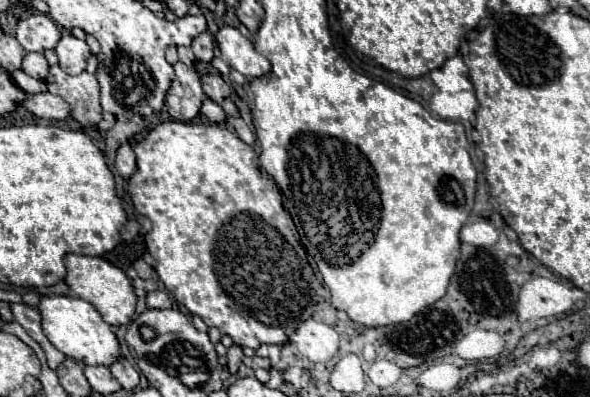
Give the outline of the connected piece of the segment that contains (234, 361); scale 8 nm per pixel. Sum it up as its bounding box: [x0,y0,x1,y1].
[226,345,244,373]

